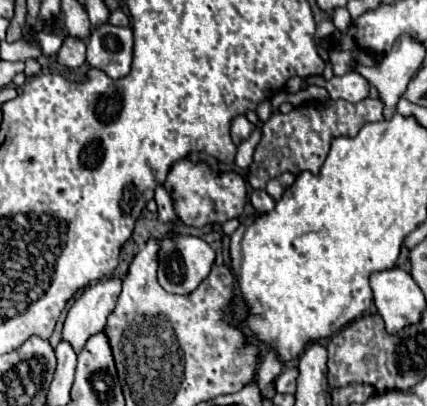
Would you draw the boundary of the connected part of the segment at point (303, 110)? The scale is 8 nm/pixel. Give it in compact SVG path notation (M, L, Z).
M366 98L366 100L356 102L356 104L342 100L342 104L336 106L336 110L332 110L332 106L330 106L330 112L328 112L326 108L324 108L324 112L322 112L322 110L316 108L316 106L312 106L312 108L298 106L298 108L294 108L290 114L274 112L274 114L270 116L270 120L268 120L266 124L262 124L262 138L260 138L260 142L258 142L258 146L256 146L254 162L252 162L252 166L248 168L248 182L250 182L252 188L264 190L264 188L266 188L266 182L268 182L270 178L274 178L274 176L280 176L282 172L290 172L290 174L296 176L296 174L308 170L308 172L316 174L316 172L320 170L322 162L326 160L328 150L330 150L330 142L332 142L332 138L336 138L336 134L338 134L338 136L342 134L342 136L350 136L350 138L352 138L352 136L358 134L358 130L360 130L366 122L378 122L378 120L382 120L382 118L384 118L384 116L382 116L382 104L380 104L380 100L372 100L372 98Z

